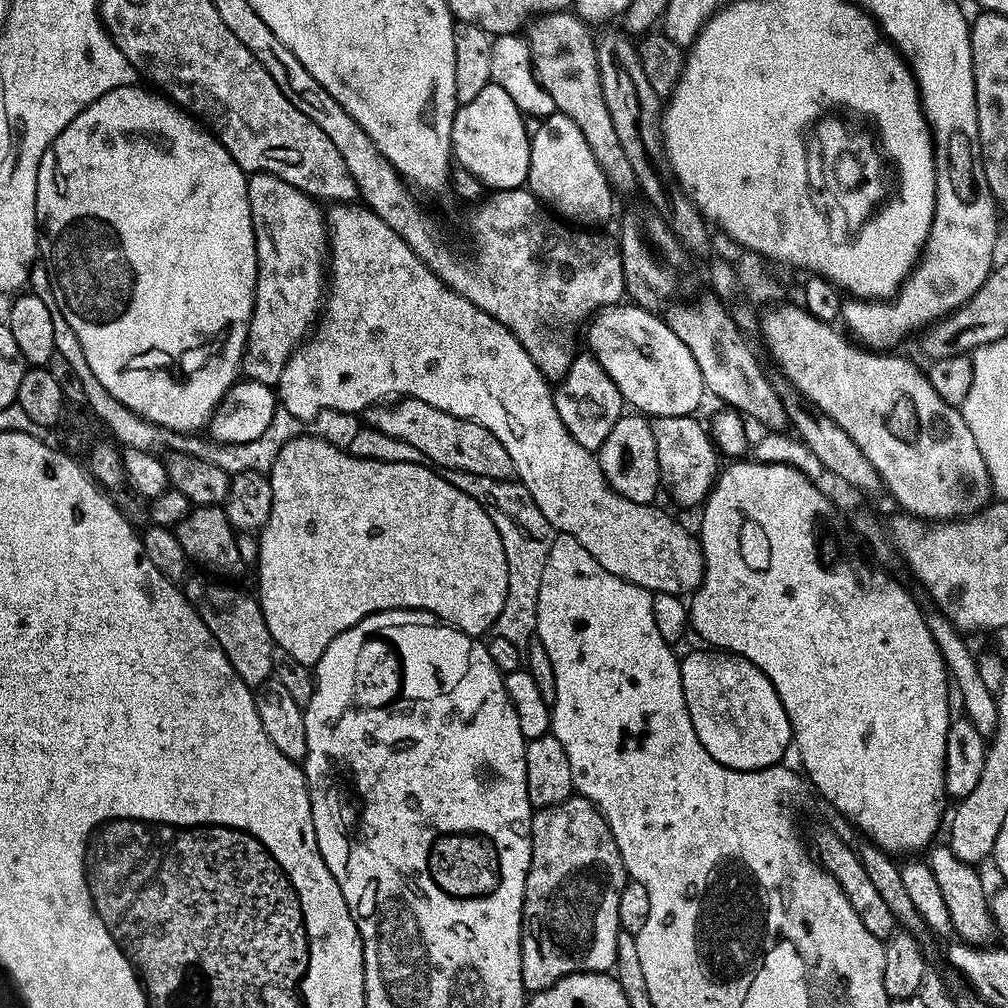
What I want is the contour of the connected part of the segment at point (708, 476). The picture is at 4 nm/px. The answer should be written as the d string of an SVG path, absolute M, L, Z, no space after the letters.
M657 416L651 421L651 426L654 442L657 443L658 466L667 491L669 488L673 498L684 508L703 505L722 467L721 457L716 445L712 443L709 429L705 425L703 428L696 418L675 416Z

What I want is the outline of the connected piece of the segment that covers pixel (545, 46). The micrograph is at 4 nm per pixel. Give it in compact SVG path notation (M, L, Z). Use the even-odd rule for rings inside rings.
M565 10L563 12L545 12L533 19L526 28L526 39L530 46L530 58L532 68L536 71L536 77L541 86L554 98L556 111L568 116L574 122L578 122L578 130L586 137L586 143L590 150L594 150L594 158L598 166L602 166L602 174L606 174L608 185L612 187L613 193L637 191L638 179L636 180L637 165L622 150L618 142L617 131L614 130L614 123L611 122L610 111L606 106L603 97L600 71L598 70L598 58L596 57L597 41L592 40L589 25L585 24L575 11Z

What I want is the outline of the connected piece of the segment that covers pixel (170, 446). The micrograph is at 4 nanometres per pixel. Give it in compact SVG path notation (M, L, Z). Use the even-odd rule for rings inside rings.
M57 318L54 322L54 342L57 355L63 358L80 382L82 392L89 404L87 404L89 411L97 419L103 421L105 428L112 433L117 443L124 448L142 450L143 452L153 454L163 452L162 450L164 450L165 452L163 453L166 454L174 453L175 455L194 457L206 462L214 462L214 466L222 466L222 470L226 470L230 474L237 472L262 472L268 474L271 473L282 446L286 446L286 442L290 442L295 436L305 435L305 421L294 418L294 414L290 414L290 410L281 407L277 407L274 418L270 418L270 426L266 426L266 431L263 432L262 438L254 438L254 442L218 444L209 442L207 437L204 439L202 438L203 435L200 434L174 432L168 427L158 427L148 420L141 419L139 415L131 412L122 402L118 402L106 390L102 382L94 377L94 372L87 365L86 356L82 352L82 346L78 342L77 335L74 334L70 324L62 318Z

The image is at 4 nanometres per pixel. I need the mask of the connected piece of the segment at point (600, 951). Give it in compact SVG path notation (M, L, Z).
M573 794L566 802L558 802L558 806L546 806L535 809L532 813L532 865L526 874L526 890L524 891L524 925L520 935L522 950L522 982L525 993L535 994L554 986L554 982L571 972L606 972L611 973L616 967L616 951L618 938L622 931L618 922L618 898L630 877L624 868L622 854L618 850L618 842L614 842L614 834L606 822L606 818L590 803L586 797Z

